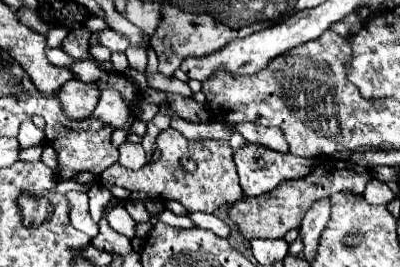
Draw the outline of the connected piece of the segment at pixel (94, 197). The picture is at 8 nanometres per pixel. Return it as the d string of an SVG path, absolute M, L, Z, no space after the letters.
M95 183L91 185L89 189L89 207L91 207L91 217L95 219L95 223L99 223L99 219L103 217L103 205L109 203L111 199L111 193L107 189L103 189L103 185Z

